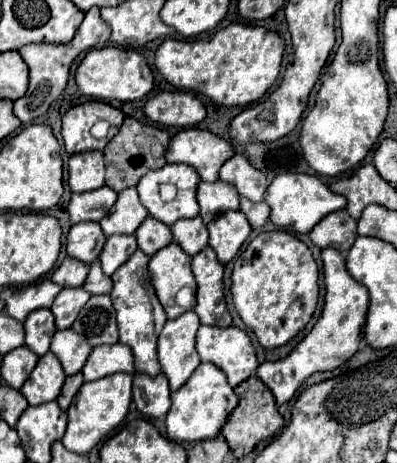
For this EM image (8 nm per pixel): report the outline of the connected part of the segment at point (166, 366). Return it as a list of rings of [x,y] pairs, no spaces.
[[[193,310],[181,314],[175,320],[167,320],[159,334],[159,362],[163,374],[169,380],[169,388],[181,388],[193,370],[199,366],[199,354],[195,350],[195,332],[199,328],[199,318]]]

